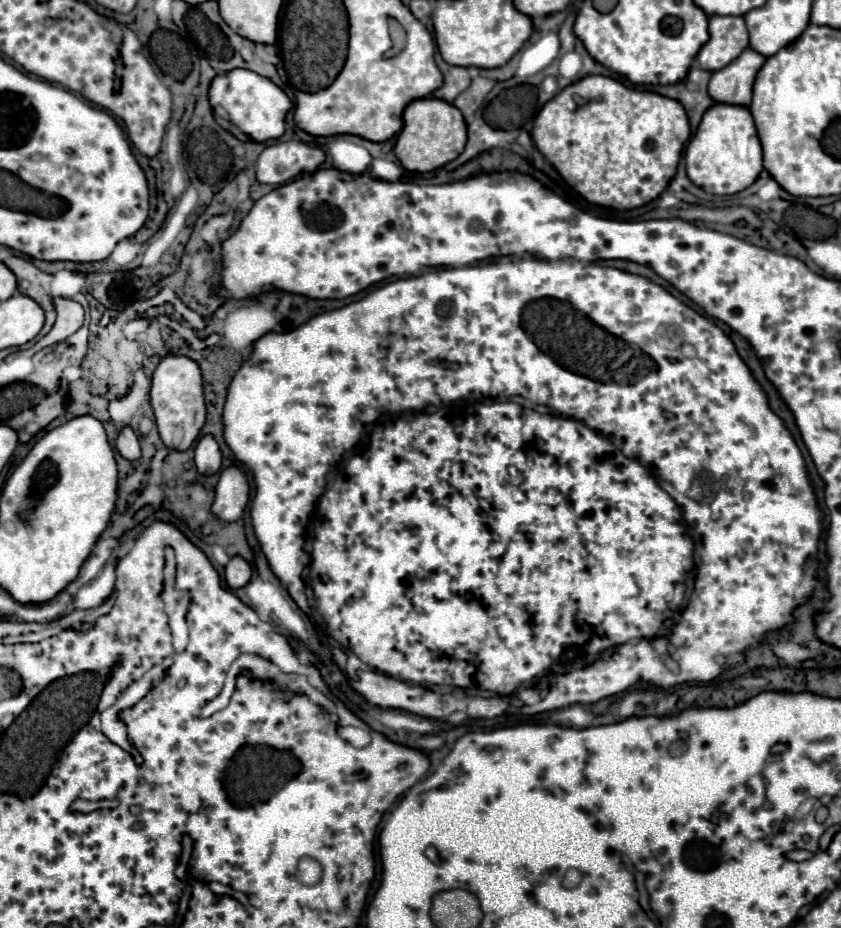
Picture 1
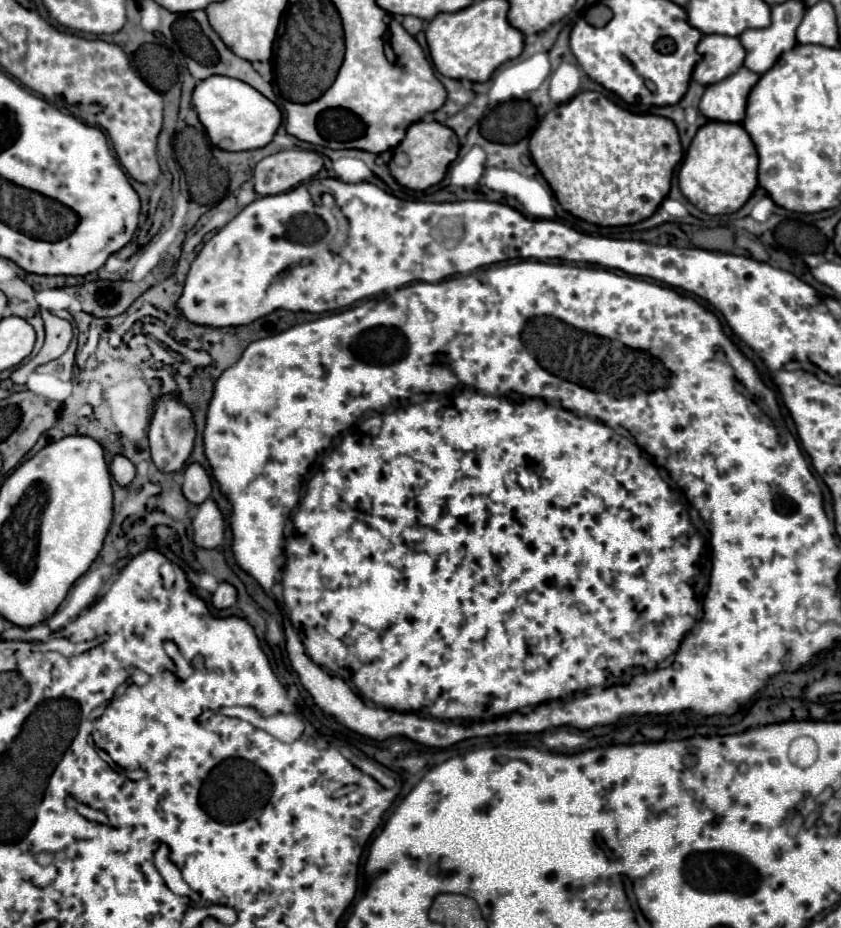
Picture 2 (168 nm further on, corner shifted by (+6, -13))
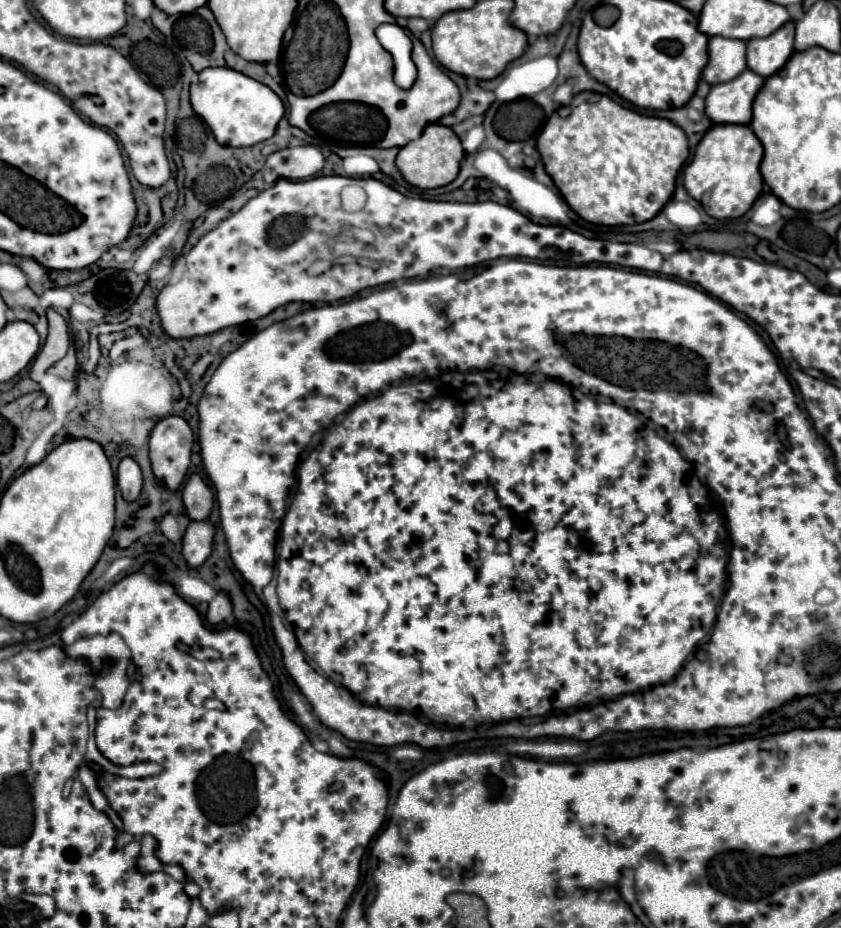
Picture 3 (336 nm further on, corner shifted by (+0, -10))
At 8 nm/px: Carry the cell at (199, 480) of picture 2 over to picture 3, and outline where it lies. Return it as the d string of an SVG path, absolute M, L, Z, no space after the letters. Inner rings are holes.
M193 474L185 488L183 488L183 504L185 504L185 512L189 516L189 520L201 522L207 520L213 508L213 492L209 490L209 486L203 482L201 476Z

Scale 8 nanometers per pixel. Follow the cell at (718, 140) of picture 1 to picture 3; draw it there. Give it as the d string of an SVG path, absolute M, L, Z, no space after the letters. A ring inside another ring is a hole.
M717 124L701 138L693 160L683 170L685 190L711 218L741 218L763 190L763 178L759 174L761 160L763 146L749 126Z

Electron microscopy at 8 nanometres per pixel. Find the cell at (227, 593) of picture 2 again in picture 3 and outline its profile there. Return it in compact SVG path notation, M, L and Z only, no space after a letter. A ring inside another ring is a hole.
M225 592L215 594L215 598L209 602L209 610L207 610L207 622L209 624L221 624L223 620L227 620L233 614L233 606L231 600Z

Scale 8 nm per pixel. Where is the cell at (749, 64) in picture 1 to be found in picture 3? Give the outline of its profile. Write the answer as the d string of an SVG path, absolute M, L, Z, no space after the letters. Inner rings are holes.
M745 70L737 78L711 86L705 98L705 114L713 124L748 125L752 119L753 98L763 86L763 78Z

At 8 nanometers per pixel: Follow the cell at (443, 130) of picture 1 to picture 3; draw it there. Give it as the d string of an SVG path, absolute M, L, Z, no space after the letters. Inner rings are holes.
M429 124L421 138L409 142L403 146L397 154L397 168L403 174L403 178L417 188L439 188L455 180L459 174L459 164L463 160L465 152L461 148L459 138L455 132L443 124Z

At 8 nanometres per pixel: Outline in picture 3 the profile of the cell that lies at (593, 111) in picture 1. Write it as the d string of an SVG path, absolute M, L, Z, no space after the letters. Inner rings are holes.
M597 92L575 94L565 116L559 110L553 112L537 138L537 150L547 174L571 210L583 220L601 226L637 224L655 218L667 200L671 200L675 178L689 156L687 136L679 126L665 118L637 114Z

